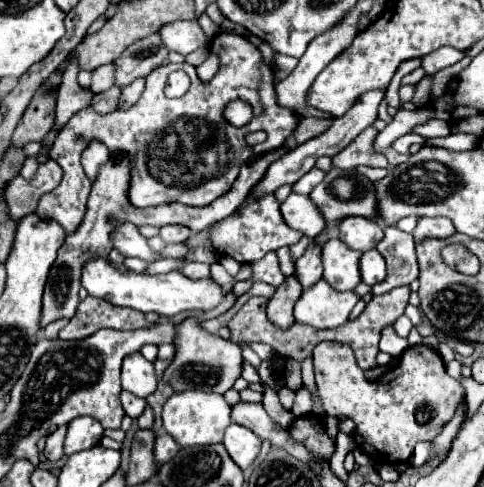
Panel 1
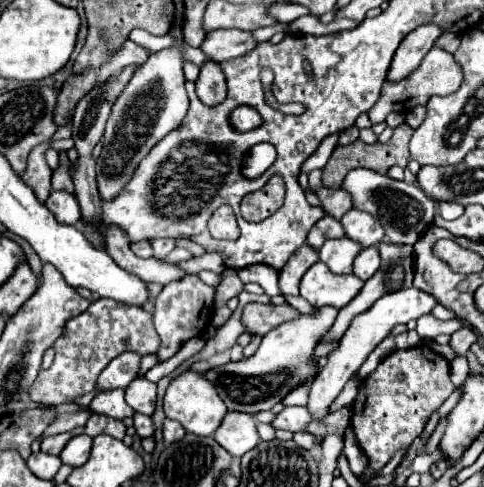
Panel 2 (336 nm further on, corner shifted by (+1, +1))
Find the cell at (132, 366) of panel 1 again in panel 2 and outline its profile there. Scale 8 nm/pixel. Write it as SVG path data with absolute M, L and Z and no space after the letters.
M145 376L135 378L127 390L125 390L125 400L135 412L151 416L155 410L155 396L157 396L157 386L149 382Z

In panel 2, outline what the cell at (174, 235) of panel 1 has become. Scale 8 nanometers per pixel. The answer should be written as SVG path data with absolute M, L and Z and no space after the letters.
M157 238L151 240L151 246L155 250L155 258L165 258L175 248L175 242L171 238Z

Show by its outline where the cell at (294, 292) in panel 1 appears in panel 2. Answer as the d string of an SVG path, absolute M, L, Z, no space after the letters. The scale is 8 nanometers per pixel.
M303 244L303 248L299 248L299 252L295 252L295 256L291 256L291 260L287 260L287 264L279 272L279 290L281 290L281 294L283 296L299 296L299 282L301 282L303 274L317 260L319 260L317 250Z

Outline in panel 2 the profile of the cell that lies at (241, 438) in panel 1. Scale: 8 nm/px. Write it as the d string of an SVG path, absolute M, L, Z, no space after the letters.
M227 412L213 438L233 456L243 456L261 442L255 418L245 412Z

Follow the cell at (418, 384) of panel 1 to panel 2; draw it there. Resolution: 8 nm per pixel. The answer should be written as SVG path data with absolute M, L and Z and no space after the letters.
M427 344L395 350L387 356L375 372L371 372L359 386L359 394L351 406L351 426L357 442L369 458L371 470L381 470L399 450L409 448L423 432L429 416L455 390L449 380L449 362L433 352Z

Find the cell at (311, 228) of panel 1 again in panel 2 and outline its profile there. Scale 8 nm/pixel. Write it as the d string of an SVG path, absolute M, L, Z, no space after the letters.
M313 170L309 174L309 188L315 192L315 196L321 200L321 206L325 214L341 220L347 210L351 210L351 196L343 190L331 190L321 184L321 170Z

